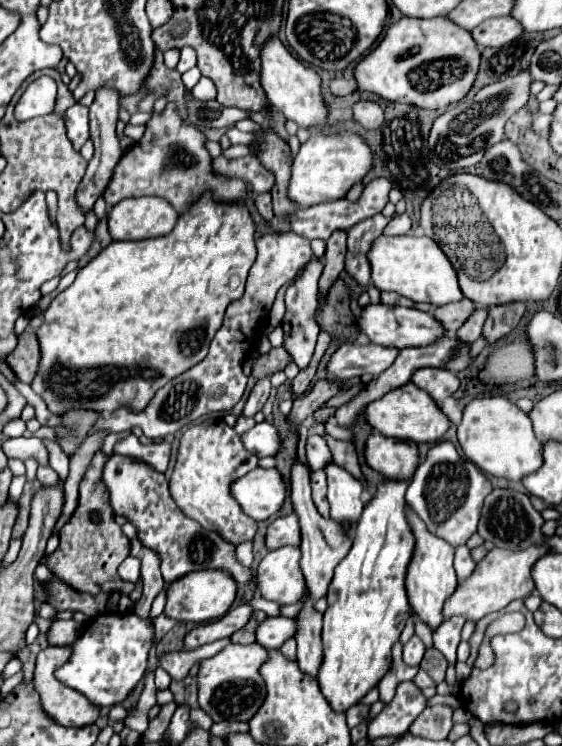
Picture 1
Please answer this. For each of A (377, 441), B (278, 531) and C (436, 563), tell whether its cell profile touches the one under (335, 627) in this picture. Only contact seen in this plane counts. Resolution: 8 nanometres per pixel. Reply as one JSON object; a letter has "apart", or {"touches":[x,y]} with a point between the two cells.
{"A":{"touches":[396,480]},"B":"apart","C":{"touches":[410,557]}}

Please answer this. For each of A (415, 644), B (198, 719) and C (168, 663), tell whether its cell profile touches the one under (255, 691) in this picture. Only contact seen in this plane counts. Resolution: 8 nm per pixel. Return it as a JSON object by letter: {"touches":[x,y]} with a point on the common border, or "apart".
{"A":"apart","B":{"touches":[206,714]},"C":{"touches":[215,653]}}

